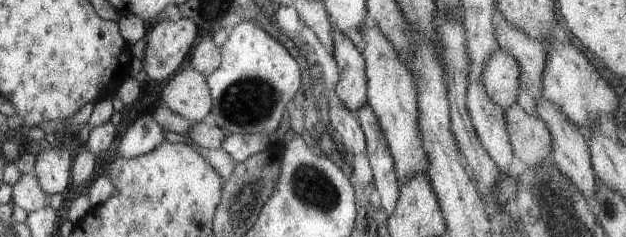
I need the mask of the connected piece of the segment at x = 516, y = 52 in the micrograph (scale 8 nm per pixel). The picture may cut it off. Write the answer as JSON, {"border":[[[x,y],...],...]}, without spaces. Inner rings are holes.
{"border":[[[505,21],[497,25],[497,45],[507,49],[519,65],[519,97],[517,103],[525,113],[539,118],[537,101],[542,97],[543,69],[547,65],[547,45],[525,35],[517,27],[509,27]]]}

